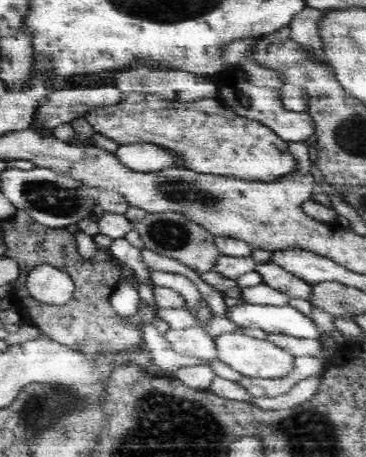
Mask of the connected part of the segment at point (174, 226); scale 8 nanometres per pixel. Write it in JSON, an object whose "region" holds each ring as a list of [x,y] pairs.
{"region":[[[173,211],[148,213],[136,223],[135,231],[144,242],[145,249],[158,253],[168,259],[180,261],[183,265],[198,272],[215,270],[221,252],[215,244],[215,236],[198,223],[188,220],[184,215]]]}

